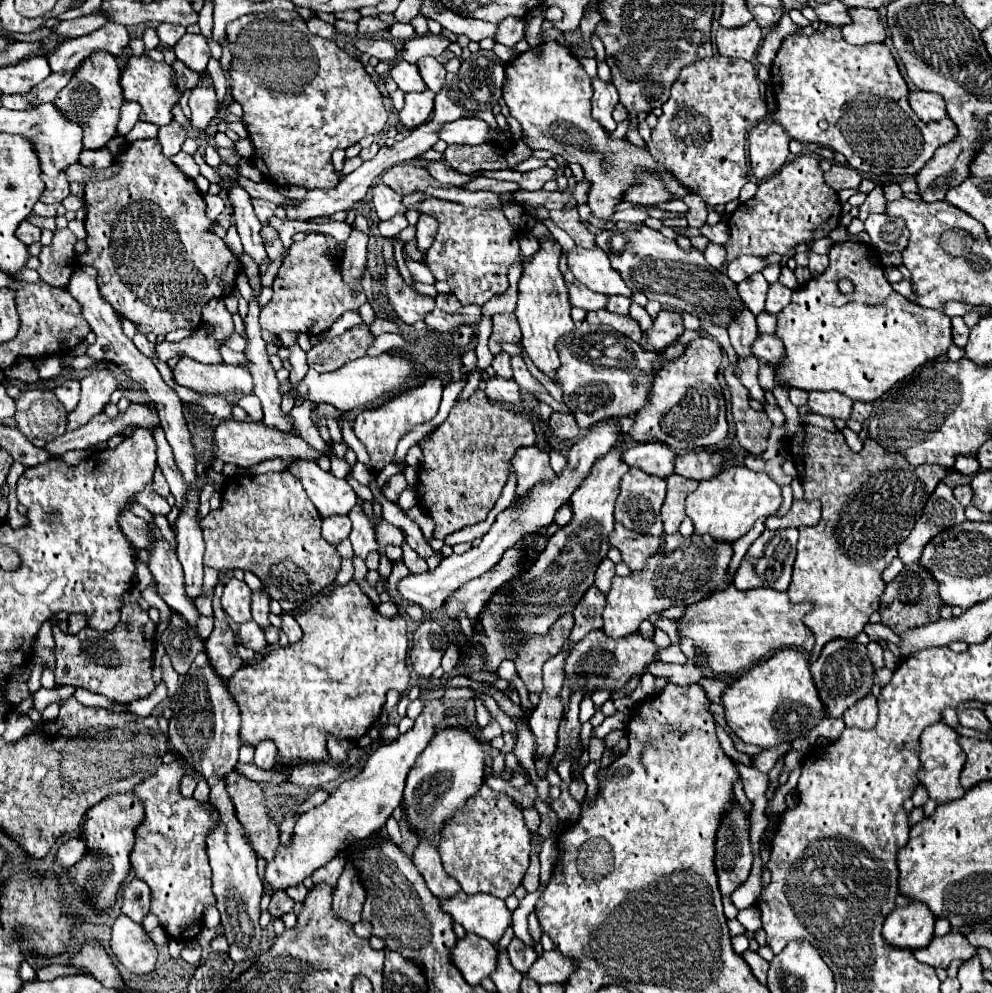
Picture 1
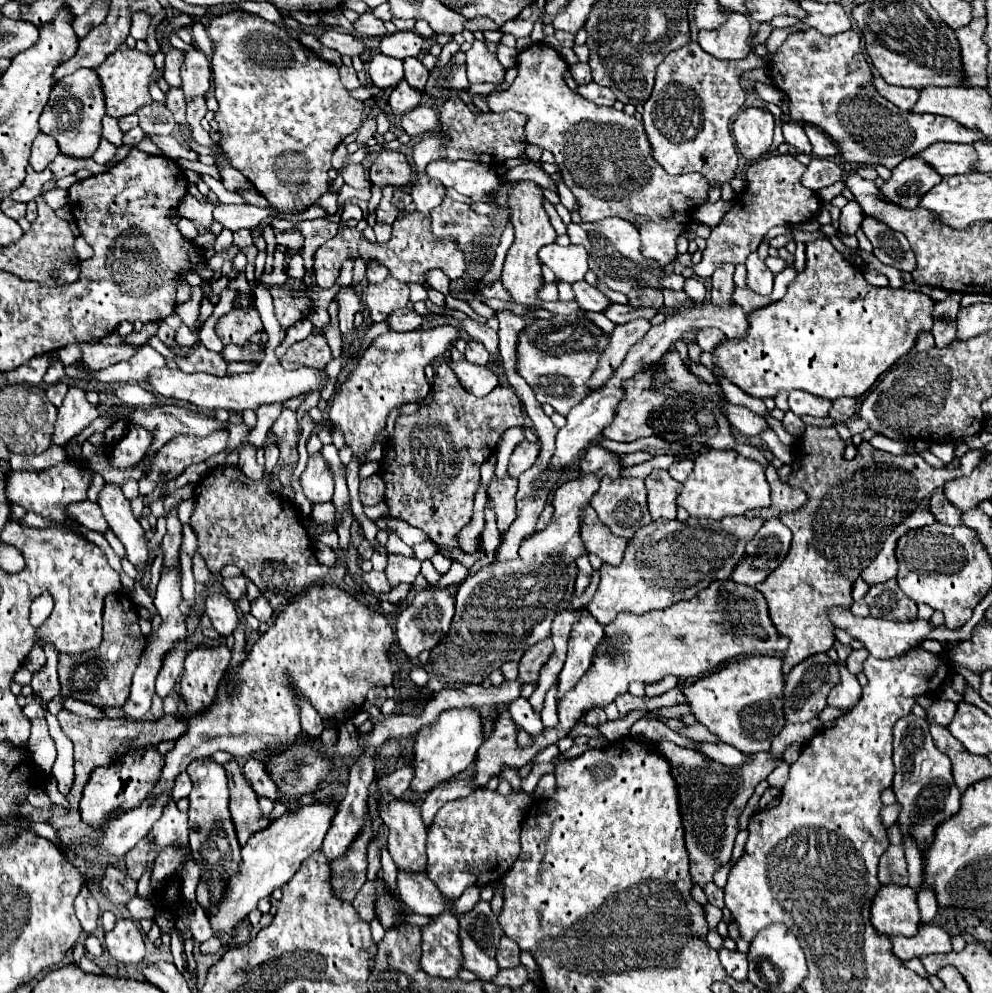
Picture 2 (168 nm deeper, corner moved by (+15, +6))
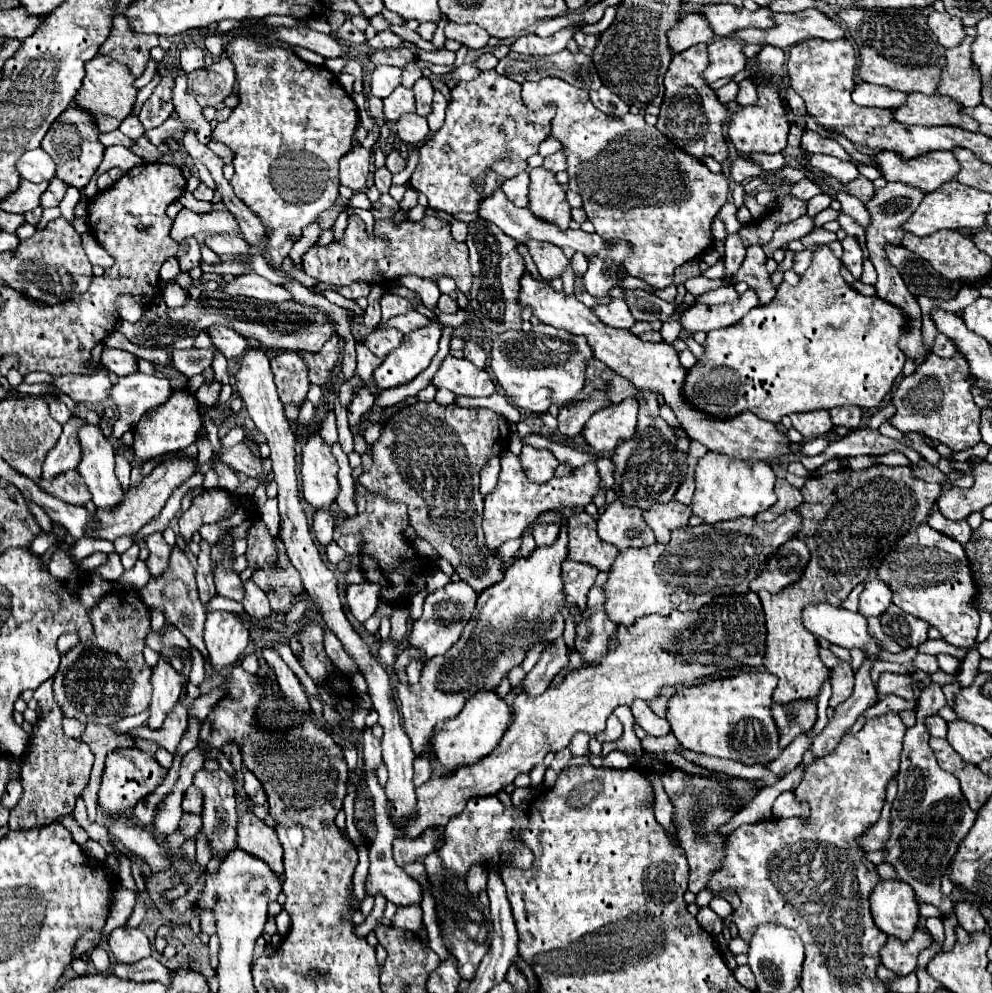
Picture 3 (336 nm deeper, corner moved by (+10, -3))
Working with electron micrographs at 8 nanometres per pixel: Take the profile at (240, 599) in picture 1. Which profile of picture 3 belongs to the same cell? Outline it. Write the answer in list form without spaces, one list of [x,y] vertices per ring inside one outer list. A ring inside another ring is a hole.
[[[208,612],[204,644],[216,670],[232,666],[244,656],[250,634],[248,628],[230,612]]]

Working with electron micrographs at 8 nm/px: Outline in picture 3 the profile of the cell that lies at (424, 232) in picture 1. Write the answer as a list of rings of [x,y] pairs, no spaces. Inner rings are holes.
[[[496,70],[480,72],[480,74],[478,74],[474,80],[470,80],[470,82],[458,82],[458,86],[450,92],[444,126],[442,126],[436,134],[432,134],[432,138],[428,138],[428,140],[424,142],[424,146],[420,148],[418,166],[416,166],[416,170],[414,170],[412,178],[410,178],[410,186],[412,186],[414,190],[422,192],[422,194],[428,198],[428,206],[430,206],[430,208],[434,208],[434,210],[444,210],[444,212],[448,212],[448,214],[456,214],[456,212],[478,212],[478,204],[480,204],[484,198],[492,196],[508,178],[512,178],[512,176],[516,176],[516,174],[520,174],[520,172],[524,172],[524,170],[528,168],[528,162],[526,162],[526,160],[528,160],[532,154],[536,154],[540,142],[550,136],[550,120],[554,118],[554,108],[542,108],[542,110],[538,110],[538,112],[530,112],[530,110],[522,104],[522,94],[520,94],[520,92],[522,92],[522,86],[520,86],[518,82],[514,82],[514,80],[506,78],[506,76],[500,76]]]

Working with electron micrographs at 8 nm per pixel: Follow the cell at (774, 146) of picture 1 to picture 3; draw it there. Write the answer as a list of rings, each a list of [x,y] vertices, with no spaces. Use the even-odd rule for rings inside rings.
[[[762,46],[762,50],[754,56],[754,66],[750,68],[748,76],[758,90],[758,102],[752,106],[742,106],[740,110],[732,112],[728,122],[728,138],[736,146],[738,152],[782,152],[786,148],[786,136],[790,130],[790,122],[786,118],[786,100],[782,92],[790,86],[790,78],[786,76],[786,54],[774,46]]]

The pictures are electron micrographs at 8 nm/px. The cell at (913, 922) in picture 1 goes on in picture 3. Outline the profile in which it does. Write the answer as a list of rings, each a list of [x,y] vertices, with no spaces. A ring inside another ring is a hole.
[[[878,880],[870,894],[874,924],[888,936],[908,940],[918,922],[914,890],[902,880]]]

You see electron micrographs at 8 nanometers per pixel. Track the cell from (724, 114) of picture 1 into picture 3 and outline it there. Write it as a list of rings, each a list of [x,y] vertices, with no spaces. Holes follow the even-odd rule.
[[[698,44],[688,48],[686,52],[674,54],[670,68],[664,78],[666,86],[666,102],[660,106],[660,116],[656,128],[676,146],[692,154],[694,158],[712,156],[718,162],[728,158],[728,148],[722,138],[722,122],[728,116],[728,110],[722,102],[718,102],[714,90],[700,78],[700,72],[706,68],[706,44]]]

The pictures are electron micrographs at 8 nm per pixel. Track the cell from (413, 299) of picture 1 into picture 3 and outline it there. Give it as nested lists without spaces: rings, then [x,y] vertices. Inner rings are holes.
[[[396,294],[382,296],[380,306],[382,306],[382,322],[386,322],[386,320],[398,316],[398,314],[406,314],[406,312],[412,310],[412,304],[406,298],[396,296]]]

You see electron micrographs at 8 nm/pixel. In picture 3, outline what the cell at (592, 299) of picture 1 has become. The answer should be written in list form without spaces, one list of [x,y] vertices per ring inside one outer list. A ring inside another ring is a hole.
[[[612,300],[606,306],[594,308],[594,312],[596,312],[596,316],[600,316],[606,324],[610,324],[614,328],[630,330],[636,324],[636,318],[630,314],[630,310],[628,310],[624,300]]]

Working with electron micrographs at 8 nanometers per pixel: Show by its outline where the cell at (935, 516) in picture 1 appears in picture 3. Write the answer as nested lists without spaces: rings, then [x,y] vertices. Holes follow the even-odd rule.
[[[870,580],[864,584],[864,590],[860,594],[860,614],[864,618],[870,616],[882,616],[882,612],[886,612],[886,608],[892,604],[892,594],[890,588],[880,582],[880,580]]]

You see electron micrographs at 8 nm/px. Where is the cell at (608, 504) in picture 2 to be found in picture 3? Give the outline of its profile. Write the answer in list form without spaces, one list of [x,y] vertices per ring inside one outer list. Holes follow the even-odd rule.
[[[614,500],[598,520],[598,536],[602,542],[614,544],[618,550],[644,548],[654,544],[654,532],[646,526],[640,508],[628,508]]]

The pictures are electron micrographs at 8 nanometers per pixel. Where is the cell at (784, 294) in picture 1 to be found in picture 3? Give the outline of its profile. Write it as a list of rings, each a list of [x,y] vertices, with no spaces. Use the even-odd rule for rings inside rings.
[[[754,244],[746,248],[746,260],[742,262],[742,268],[734,272],[736,282],[746,282],[750,288],[758,292],[760,304],[768,304],[776,294],[776,288],[772,286],[770,274],[766,272],[764,264],[766,264],[766,254],[762,252],[762,246]]]

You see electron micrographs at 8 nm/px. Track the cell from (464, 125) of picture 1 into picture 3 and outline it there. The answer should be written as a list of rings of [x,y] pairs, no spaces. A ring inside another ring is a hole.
[[[418,114],[400,116],[400,120],[396,122],[396,134],[406,144],[418,144],[428,136],[428,122]]]

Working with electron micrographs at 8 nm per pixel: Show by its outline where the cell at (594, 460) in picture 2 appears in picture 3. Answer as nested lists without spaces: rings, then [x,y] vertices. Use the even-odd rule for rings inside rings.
[[[510,450],[502,452],[502,470],[498,476],[496,488],[484,498],[484,534],[488,548],[500,548],[506,540],[522,538],[522,532],[528,524],[532,524],[542,512],[556,510],[560,506],[574,508],[574,506],[586,506],[592,502],[592,496],[598,492],[600,486],[600,474],[596,470],[594,462],[586,462],[584,466],[576,468],[566,478],[552,478],[546,484],[536,484],[528,480],[524,474],[524,468],[520,464],[520,458],[512,454]]]

